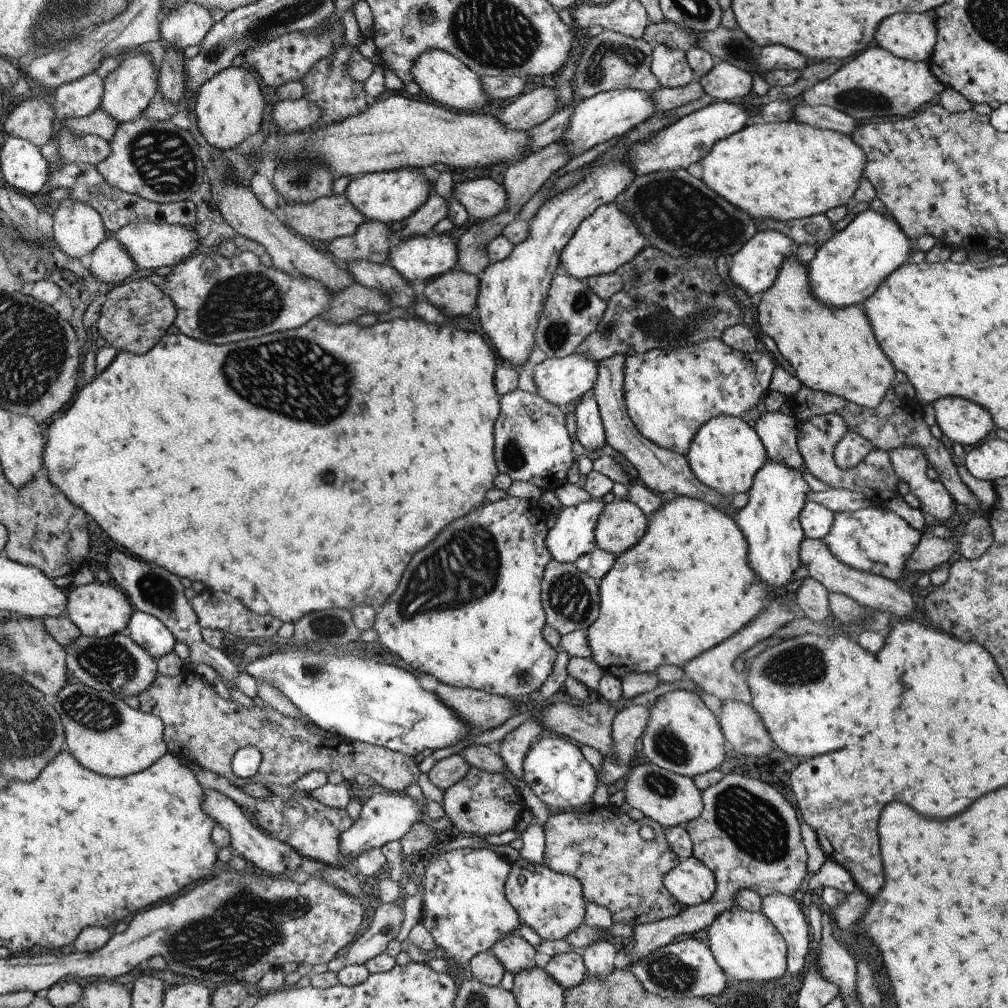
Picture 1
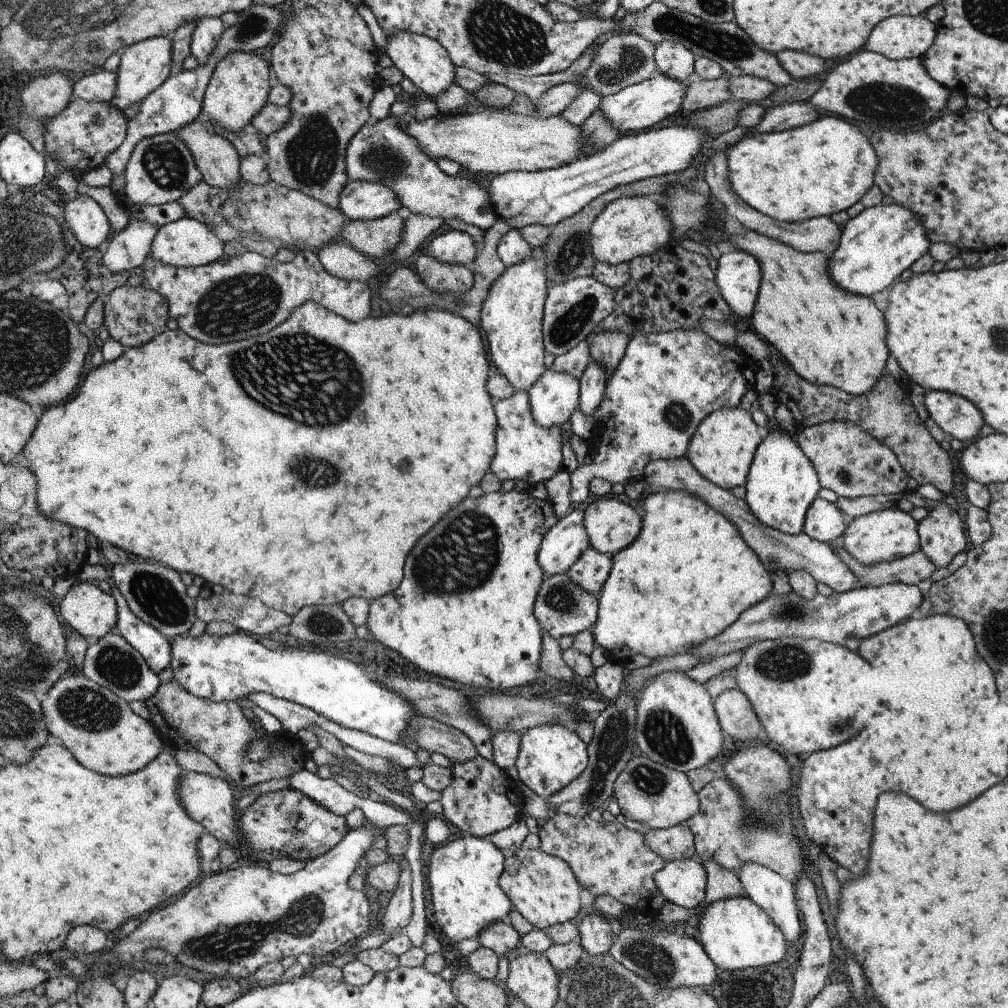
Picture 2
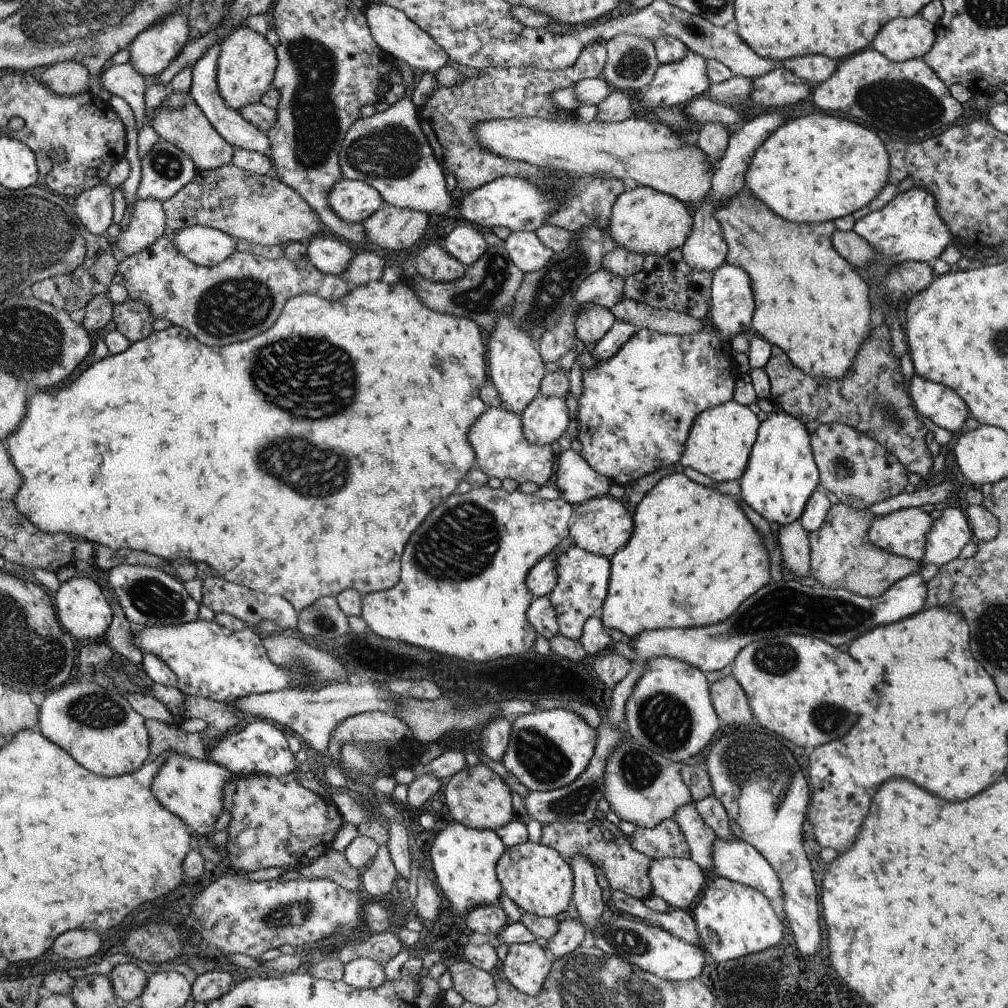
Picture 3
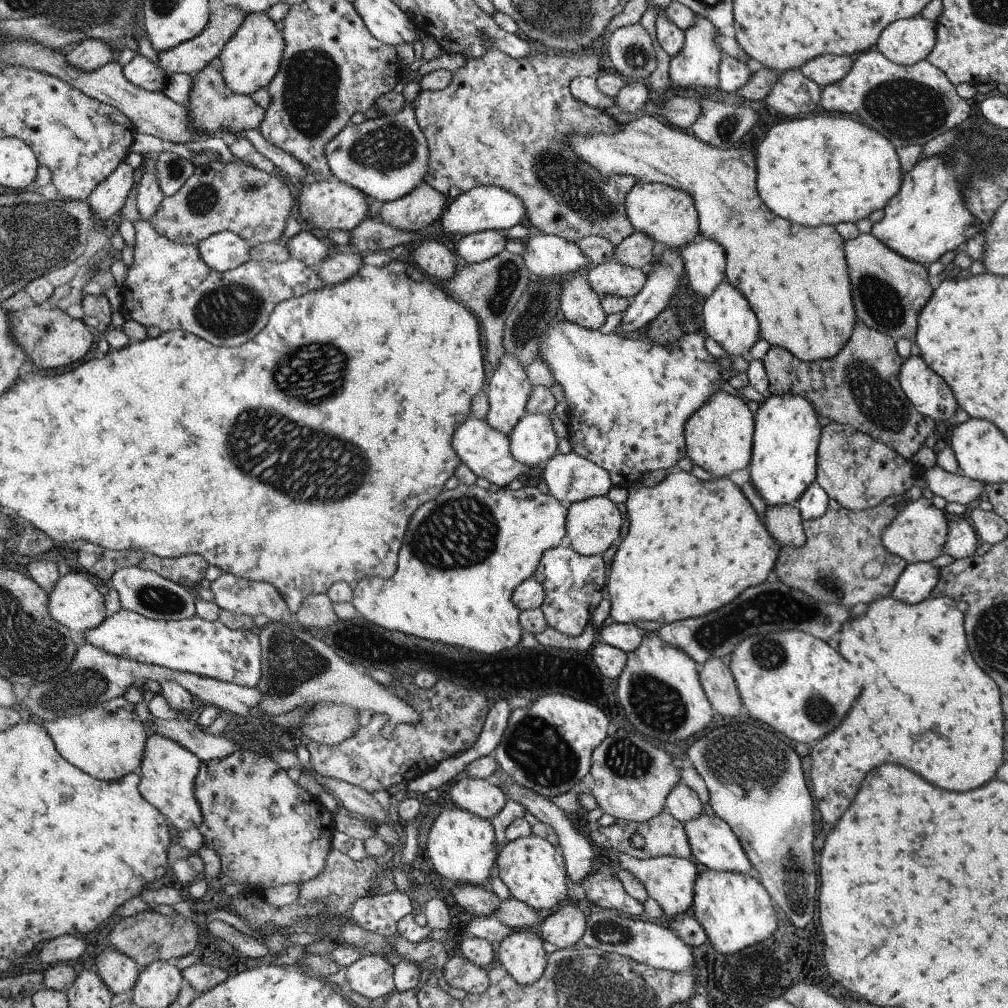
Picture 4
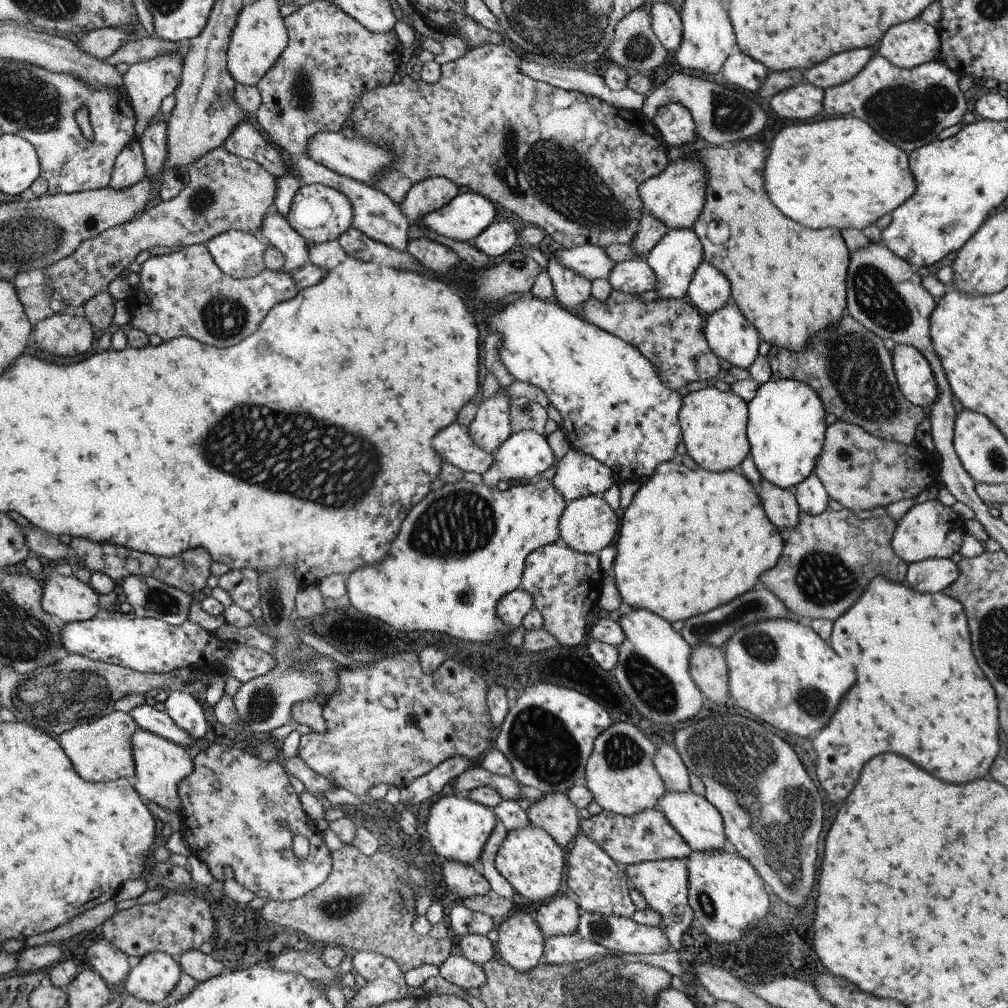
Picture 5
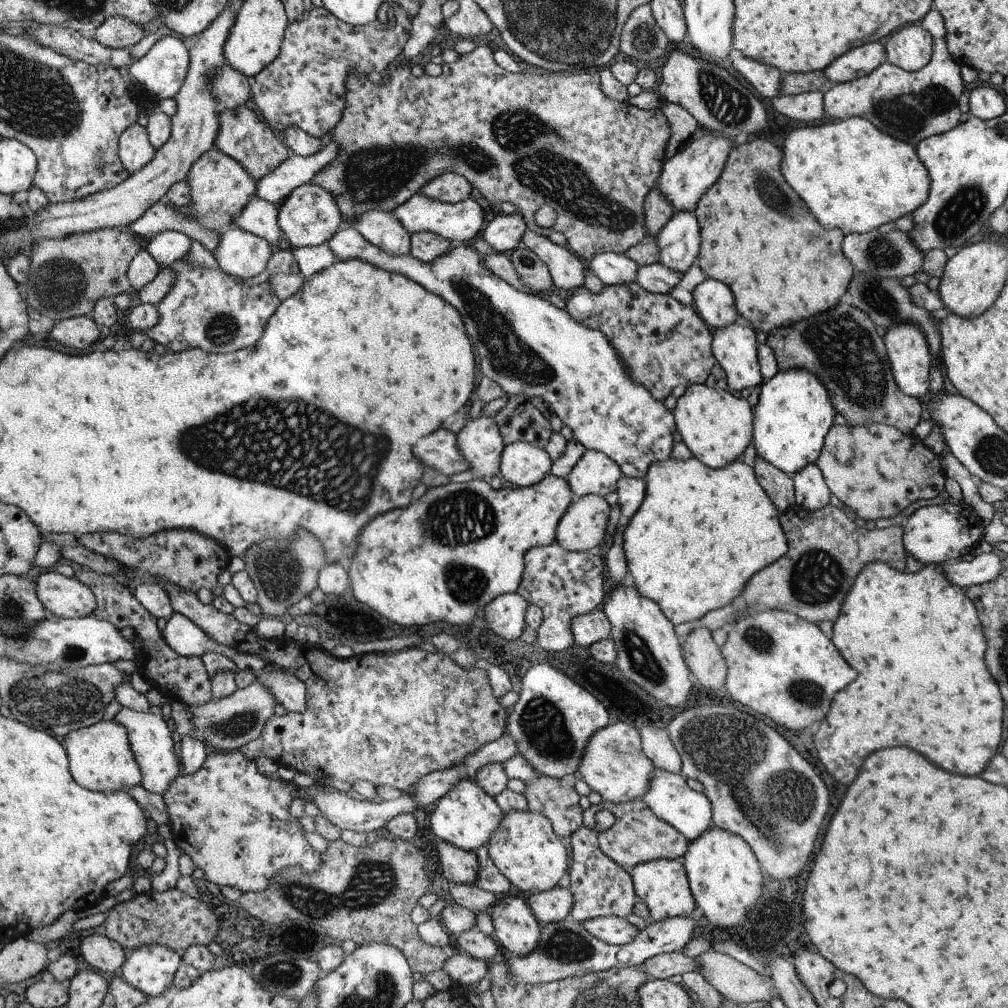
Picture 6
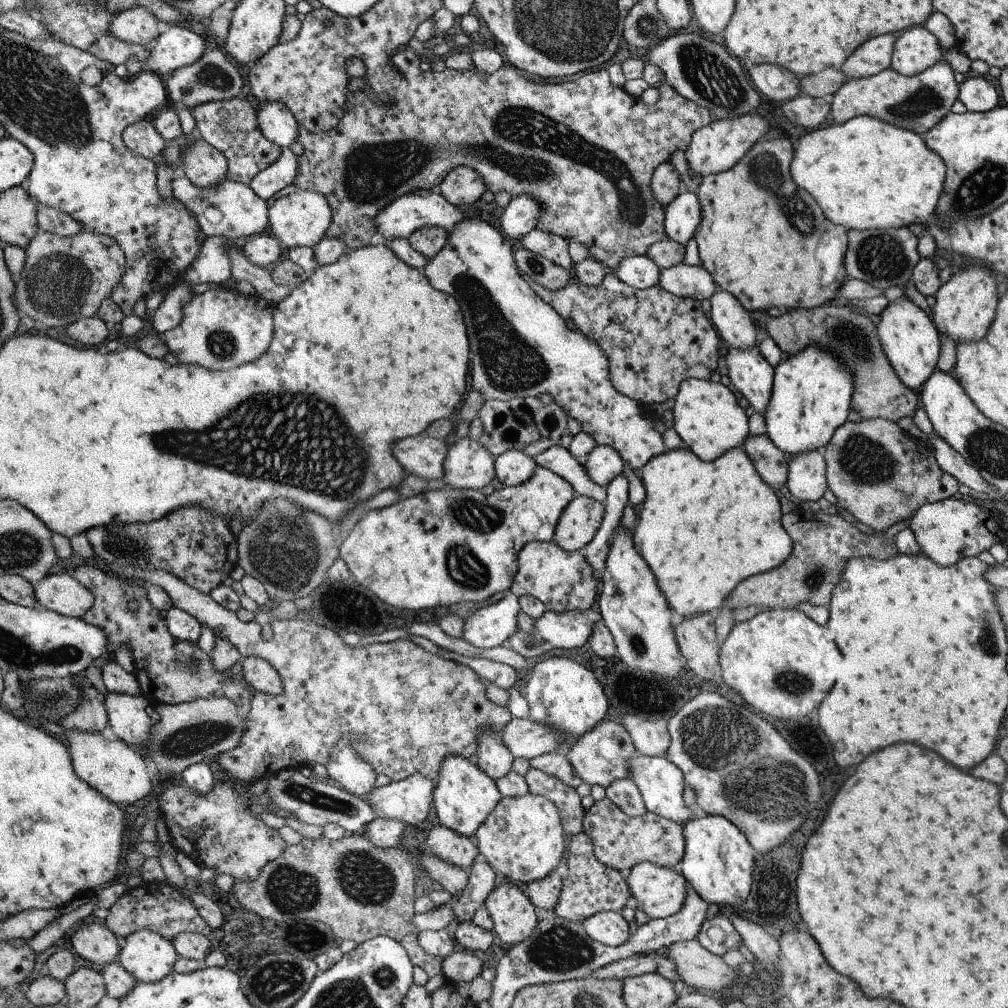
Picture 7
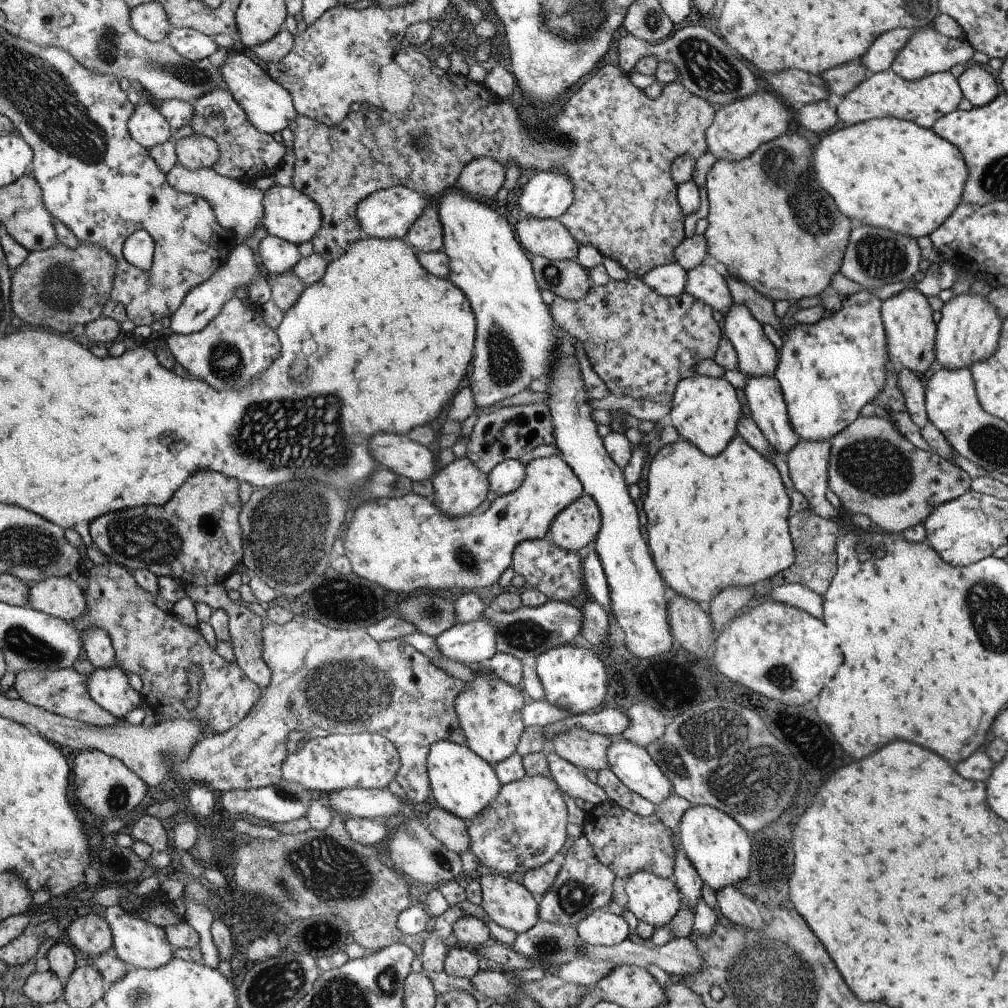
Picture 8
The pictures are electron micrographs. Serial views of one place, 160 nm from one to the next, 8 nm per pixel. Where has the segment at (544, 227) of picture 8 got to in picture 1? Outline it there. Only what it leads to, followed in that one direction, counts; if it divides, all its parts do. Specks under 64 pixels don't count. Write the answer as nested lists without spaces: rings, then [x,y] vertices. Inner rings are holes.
[[[618,353],[613,357],[597,361],[598,376],[596,377],[592,391],[595,394],[595,399],[597,400],[603,419],[606,444],[610,444],[614,450],[623,454],[630,461],[630,464],[638,472],[637,481],[646,486],[650,491],[662,492],[665,497],[682,495],[701,500],[717,509],[724,510],[729,517],[733,517],[740,509],[736,509],[732,504],[732,498],[724,496],[717,490],[700,482],[694,471],[690,468],[685,455],[660,448],[657,444],[650,442],[631,421],[623,397],[623,366],[625,357],[623,354]]]

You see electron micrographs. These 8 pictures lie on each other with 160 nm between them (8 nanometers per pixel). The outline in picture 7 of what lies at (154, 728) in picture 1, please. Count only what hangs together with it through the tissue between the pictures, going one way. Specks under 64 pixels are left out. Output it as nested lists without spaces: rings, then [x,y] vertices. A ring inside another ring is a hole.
[[[68,730],[72,764],[76,774],[114,804],[134,804],[148,796],[152,790],[154,772],[148,762],[122,739],[108,732]]]

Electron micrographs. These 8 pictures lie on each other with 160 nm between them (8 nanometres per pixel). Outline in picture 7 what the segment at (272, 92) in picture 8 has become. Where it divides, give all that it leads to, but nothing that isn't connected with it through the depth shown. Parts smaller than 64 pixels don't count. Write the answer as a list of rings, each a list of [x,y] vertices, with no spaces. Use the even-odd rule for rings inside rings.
[[[260,101],[257,112],[259,113],[259,127],[269,141],[275,141],[282,148],[290,147],[291,144],[294,146],[300,124],[283,102]]]

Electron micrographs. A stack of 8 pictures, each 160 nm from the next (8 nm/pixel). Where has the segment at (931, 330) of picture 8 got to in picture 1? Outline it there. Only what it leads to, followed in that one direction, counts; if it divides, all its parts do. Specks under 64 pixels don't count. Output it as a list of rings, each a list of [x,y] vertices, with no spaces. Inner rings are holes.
[[[947,396],[933,402],[935,421],[944,435],[966,449],[993,435],[996,427],[990,413],[962,397]]]

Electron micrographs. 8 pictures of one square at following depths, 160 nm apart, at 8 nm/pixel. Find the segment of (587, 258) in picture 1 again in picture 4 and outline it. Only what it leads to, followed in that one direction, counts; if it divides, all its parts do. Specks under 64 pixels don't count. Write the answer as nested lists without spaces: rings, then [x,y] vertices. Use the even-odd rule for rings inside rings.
[[[637,183],[627,196],[624,208],[627,208],[628,220],[631,220],[635,232],[646,234],[658,248],[682,249],[699,234],[698,214],[692,196],[684,190],[676,190],[660,183]]]

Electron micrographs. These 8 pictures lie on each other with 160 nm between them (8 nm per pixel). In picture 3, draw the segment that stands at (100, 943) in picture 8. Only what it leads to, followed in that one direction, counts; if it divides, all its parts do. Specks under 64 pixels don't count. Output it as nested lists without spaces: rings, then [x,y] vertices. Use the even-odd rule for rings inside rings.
[[[132,962],[120,963],[110,972],[112,984],[115,985],[116,997],[130,1003],[136,998],[140,998],[149,975],[142,968],[132,964]]]

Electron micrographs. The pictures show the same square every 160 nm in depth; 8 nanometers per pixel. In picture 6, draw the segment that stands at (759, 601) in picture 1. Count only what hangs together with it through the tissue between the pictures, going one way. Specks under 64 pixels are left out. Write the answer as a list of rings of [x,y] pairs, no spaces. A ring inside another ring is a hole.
[[[674,457],[655,462],[652,464],[648,474],[645,476],[646,496],[636,514],[628,521],[626,530],[623,534],[625,548],[625,557],[627,558],[627,567],[630,572],[630,581],[637,588],[637,591],[645,597],[650,597],[660,605],[663,612],[672,621],[672,624],[682,624],[682,622],[692,622],[702,618],[708,612],[722,608],[727,604],[740,600],[740,594],[747,583],[764,567],[770,566],[779,558],[782,558],[788,552],[788,541],[784,534],[782,525],[779,521],[779,513],[777,506],[768,498],[764,489],[756,480],[755,470],[738,459],[730,462],[724,468],[713,469],[702,464],[696,457],[688,458],[688,460],[676,460]]]

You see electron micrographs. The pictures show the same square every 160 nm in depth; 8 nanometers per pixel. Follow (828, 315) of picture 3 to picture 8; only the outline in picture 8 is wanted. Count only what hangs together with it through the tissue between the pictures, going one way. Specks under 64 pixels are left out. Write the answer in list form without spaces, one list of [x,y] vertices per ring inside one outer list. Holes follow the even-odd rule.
[[[784,133],[742,160],[718,159],[707,173],[703,198],[709,207],[709,226],[704,234],[709,254],[772,302],[794,302],[830,290],[831,278],[839,272],[849,243],[852,222],[836,208],[834,198],[814,184],[812,152],[814,146],[804,136]]]

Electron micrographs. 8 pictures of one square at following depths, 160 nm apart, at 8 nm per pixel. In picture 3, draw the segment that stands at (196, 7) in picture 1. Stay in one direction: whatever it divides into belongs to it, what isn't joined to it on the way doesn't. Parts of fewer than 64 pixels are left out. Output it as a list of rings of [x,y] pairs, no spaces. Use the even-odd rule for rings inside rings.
[[[221,43],[214,44],[208,48],[208,52],[194,64],[192,70],[192,86],[190,86],[189,95],[192,101],[202,110],[206,119],[212,124],[214,130],[237,149],[247,149],[269,155],[271,152],[271,140],[268,140],[267,134],[255,128],[250,122],[247,122],[239,112],[226,106],[223,96],[220,96],[218,88],[218,61],[221,52]]]

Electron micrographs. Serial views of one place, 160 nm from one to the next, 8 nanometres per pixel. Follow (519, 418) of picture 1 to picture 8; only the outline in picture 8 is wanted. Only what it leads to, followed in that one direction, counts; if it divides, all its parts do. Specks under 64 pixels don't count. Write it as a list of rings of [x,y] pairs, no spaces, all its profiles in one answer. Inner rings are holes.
[[[382,432],[380,436],[372,436],[370,450],[378,464],[412,481],[426,480],[436,474],[434,454],[407,434]]]

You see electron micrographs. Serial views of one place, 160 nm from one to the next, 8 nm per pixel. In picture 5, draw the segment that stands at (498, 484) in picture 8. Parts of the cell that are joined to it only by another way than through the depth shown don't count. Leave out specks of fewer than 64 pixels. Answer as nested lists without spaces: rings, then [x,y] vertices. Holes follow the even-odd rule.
[[[534,430],[514,432],[493,454],[496,464],[483,475],[489,489],[500,481],[532,480],[554,464],[551,445]]]

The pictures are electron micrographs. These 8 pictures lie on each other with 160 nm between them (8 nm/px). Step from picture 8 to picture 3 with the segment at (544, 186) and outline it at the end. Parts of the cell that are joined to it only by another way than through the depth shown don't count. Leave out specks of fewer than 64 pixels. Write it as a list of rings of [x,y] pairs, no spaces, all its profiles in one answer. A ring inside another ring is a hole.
[[[462,221],[446,236],[442,246],[450,256],[468,268],[487,252],[489,245],[486,244],[482,232],[470,223]]]

